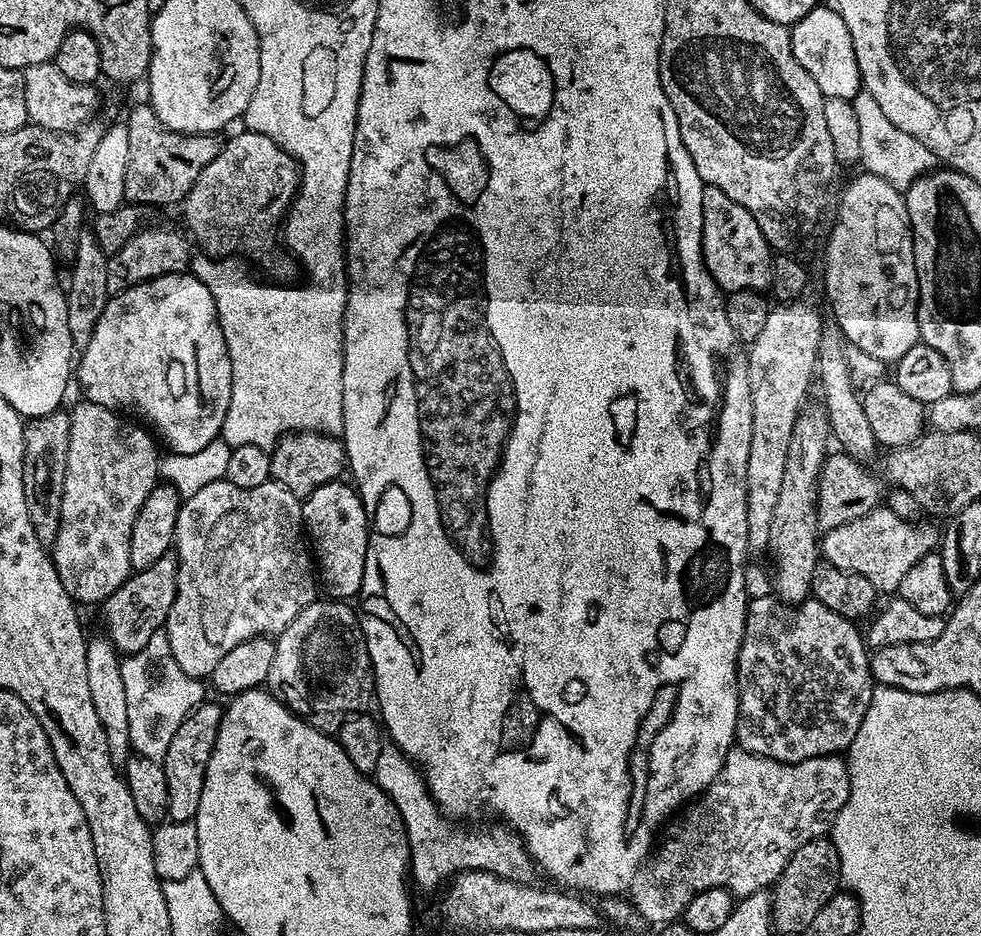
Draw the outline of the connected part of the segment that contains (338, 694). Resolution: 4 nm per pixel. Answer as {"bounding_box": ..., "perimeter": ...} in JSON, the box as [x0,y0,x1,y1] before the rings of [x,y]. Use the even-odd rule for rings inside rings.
{"bounding_box":[267,598,373,733],"perimeter":[[[331,598],[313,600],[310,606],[306,606],[306,610],[302,610],[302,614],[298,614],[298,618],[294,618],[294,622],[290,622],[290,626],[286,626],[286,630],[278,633],[275,642],[274,663],[270,665],[267,691],[318,731],[339,733],[342,722],[363,713],[367,709],[364,707],[373,703],[372,663],[364,631],[360,629],[357,609],[351,603]]]}

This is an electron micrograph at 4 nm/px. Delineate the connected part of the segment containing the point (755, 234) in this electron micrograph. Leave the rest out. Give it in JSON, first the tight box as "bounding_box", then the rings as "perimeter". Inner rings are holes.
{"bounding_box":[702,184,773,293],"perimeter":[[[709,184],[702,190],[702,246],[704,247],[704,264],[708,273],[714,278],[716,285],[725,293],[738,290],[754,290],[764,292],[772,282],[773,249],[769,248],[762,230],[758,230],[758,222],[734,198],[726,198],[722,190]]]}

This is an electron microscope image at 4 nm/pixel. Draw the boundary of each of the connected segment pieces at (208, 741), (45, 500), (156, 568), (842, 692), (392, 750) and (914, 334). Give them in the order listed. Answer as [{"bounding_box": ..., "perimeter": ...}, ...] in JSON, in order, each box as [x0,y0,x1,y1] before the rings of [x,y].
[{"bounding_box":[162,703,224,822],"perimeter":[[[208,703],[199,704],[182,722],[182,726],[178,726],[174,738],[170,738],[170,746],[162,761],[166,774],[166,790],[170,790],[168,820],[174,822],[195,821],[198,806],[202,802],[202,786],[206,782],[206,770],[224,717],[224,708],[221,705]]]},{"bounding_box":[24,410,70,550],"perimeter":[[[57,410],[45,416],[31,417],[24,426],[24,493],[26,494],[26,514],[30,514],[30,526],[45,550],[51,549],[58,538],[62,522],[62,486],[66,482],[66,450],[70,450],[70,415]]]},{"bounding_box":[103,554,178,654],"perimeter":[[[169,554],[158,558],[154,566],[150,566],[141,572],[133,571],[114,594],[110,594],[108,599],[103,601],[104,608],[104,628],[109,640],[121,654],[131,654],[142,650],[154,634],[163,629],[170,614],[170,606],[174,606],[176,597],[176,575],[178,566],[175,555]]]},{"bounding_box":[735,595,874,764],"perimeter":[[[753,595],[748,601],[746,610],[746,626],[742,646],[738,650],[738,662],[736,663],[736,681],[738,682],[738,718],[736,719],[735,743],[753,752],[755,756],[765,756],[771,760],[777,760],[783,764],[797,764],[810,758],[819,756],[835,756],[847,753],[850,742],[854,742],[854,734],[858,734],[858,726],[862,726],[862,718],[866,718],[866,710],[870,706],[870,698],[874,681],[870,667],[870,652],[866,647],[865,637],[862,635],[853,621],[847,620],[842,614],[834,614],[830,606],[822,606],[814,598],[809,598],[803,604],[793,607],[791,611],[785,605],[778,602],[775,595]]]},{"bounding_box":[374,742,534,888],"perimeter":[[[386,742],[382,746],[374,779],[394,802],[402,818],[404,832],[408,835],[410,876],[422,887],[436,888],[443,880],[444,884],[457,873],[466,871],[490,871],[508,880],[521,882],[527,881],[527,876],[534,872],[534,861],[528,855],[519,832],[507,826],[492,828],[489,832],[463,832],[460,828],[451,828],[445,813],[428,791],[423,771],[404,755],[397,744]]]},{"bounding_box":[824,171,921,362],"perimeter":[[[861,171],[844,188],[836,221],[824,248],[824,288],[832,292],[828,300],[836,315],[838,328],[851,347],[885,362],[902,358],[910,346],[921,343],[918,322],[914,318],[914,269],[912,267],[912,227],[907,217],[901,189],[878,178],[872,172]]]}]

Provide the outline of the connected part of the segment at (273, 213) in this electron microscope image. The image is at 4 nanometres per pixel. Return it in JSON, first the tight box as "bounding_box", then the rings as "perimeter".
{"bounding_box":[182,130,300,260],"perimeter":[[[240,130],[237,136],[223,141],[218,158],[198,174],[198,182],[182,201],[187,231],[195,247],[197,244],[197,249],[209,256],[268,260],[276,252],[278,233],[299,187],[300,165],[296,157],[266,138],[266,134]]]}

